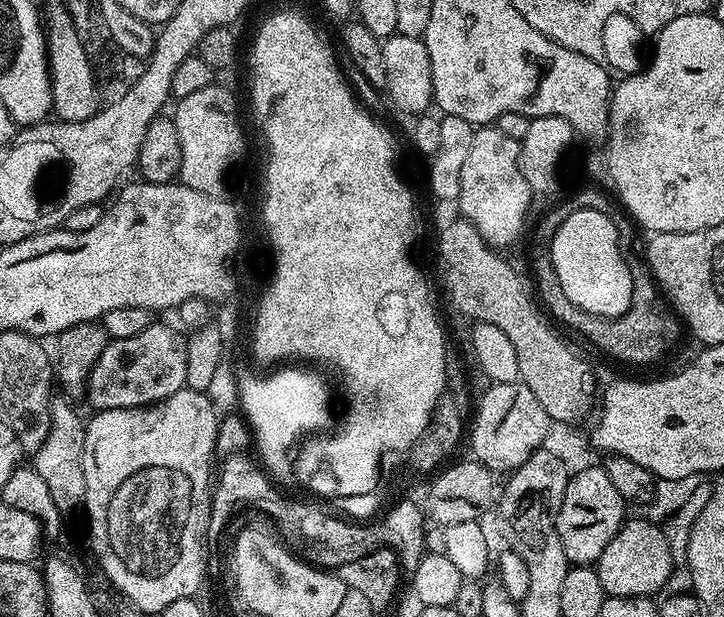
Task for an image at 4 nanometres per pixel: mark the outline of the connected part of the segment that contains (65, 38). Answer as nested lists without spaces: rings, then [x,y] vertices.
[[[56,2],[46,12],[46,43],[48,46],[48,77],[52,79],[52,112],[57,121],[69,124],[82,122],[95,116],[102,107],[96,93],[96,72],[88,57],[88,48],[83,44],[82,33],[74,26],[74,18]]]

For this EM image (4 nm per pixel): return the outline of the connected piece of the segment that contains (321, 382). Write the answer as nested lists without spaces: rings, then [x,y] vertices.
[[[290,364],[287,366],[280,366],[276,369],[267,371],[270,372],[268,374],[258,374],[256,372],[252,372],[251,368],[248,366],[241,366],[239,365],[236,368],[236,385],[238,386],[239,390],[239,409],[241,412],[241,415],[244,416],[245,421],[247,422],[248,426],[250,427],[250,434],[252,437],[252,442],[255,448],[256,444],[256,450],[258,454],[256,453],[257,459],[259,460],[259,463],[261,464],[261,467],[265,470],[265,473],[276,482],[279,482],[278,480],[282,482],[286,482],[288,480],[292,480],[294,476],[294,466],[293,463],[290,461],[290,456],[288,460],[288,450],[303,436],[303,434],[306,434],[305,436],[313,435],[316,430],[322,429],[328,422],[330,418],[330,396],[328,394],[328,386],[325,382],[325,380],[316,372],[312,370],[308,370],[306,366],[299,366],[296,364]]]

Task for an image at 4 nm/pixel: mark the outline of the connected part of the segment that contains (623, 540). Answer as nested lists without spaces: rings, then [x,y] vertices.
[[[625,519],[624,524],[610,538],[610,546],[602,550],[595,565],[598,578],[608,596],[651,596],[672,576],[674,561],[670,546],[664,537],[663,527],[648,520]]]

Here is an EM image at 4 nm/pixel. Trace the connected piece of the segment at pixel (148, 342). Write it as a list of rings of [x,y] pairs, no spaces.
[[[153,322],[134,338],[109,339],[98,362],[88,372],[86,400],[93,404],[96,412],[118,410],[119,408],[143,408],[145,404],[156,404],[170,398],[170,394],[181,392],[186,387],[186,340],[172,328],[160,322]]]

